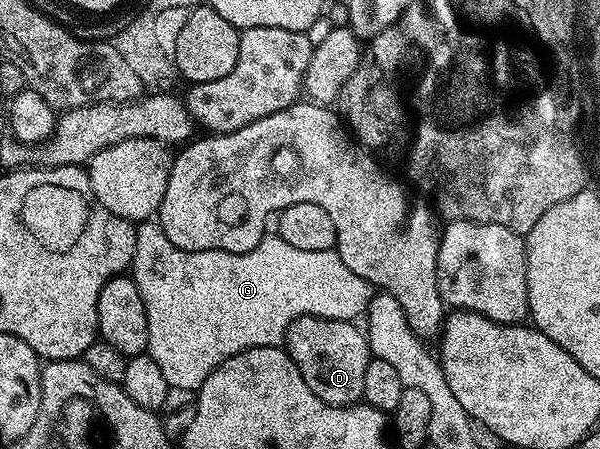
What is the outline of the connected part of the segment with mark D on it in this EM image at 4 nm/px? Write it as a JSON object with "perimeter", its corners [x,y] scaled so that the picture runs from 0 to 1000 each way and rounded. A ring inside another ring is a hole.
{"perimeter":[[[500,706],[482,724],[472,768],[492,817],[498,817],[505,853],[512,853],[538,898],[578,904],[603,891],[605,835],[612,829],[618,788],[607,739],[590,717]]]}

